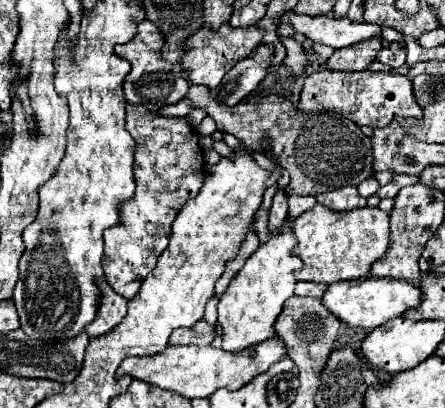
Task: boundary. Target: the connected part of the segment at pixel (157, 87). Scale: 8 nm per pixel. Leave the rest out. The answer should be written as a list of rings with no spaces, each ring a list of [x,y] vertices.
[[[144,20],[138,24],[138,34],[126,42],[126,44],[118,44],[114,48],[114,52],[128,60],[132,64],[130,74],[124,80],[124,96],[130,104],[142,104],[144,108],[156,112],[166,104],[176,104],[188,90],[188,72],[184,72],[184,68],[180,64],[170,64],[164,62],[160,58],[160,50],[162,50],[164,38],[160,34],[160,30],[150,22]]]

